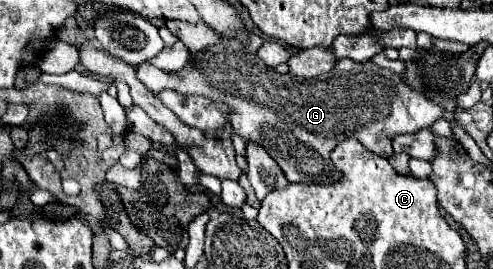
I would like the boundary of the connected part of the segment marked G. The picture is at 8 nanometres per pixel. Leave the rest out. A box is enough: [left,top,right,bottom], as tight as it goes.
[135,45,443,183]

